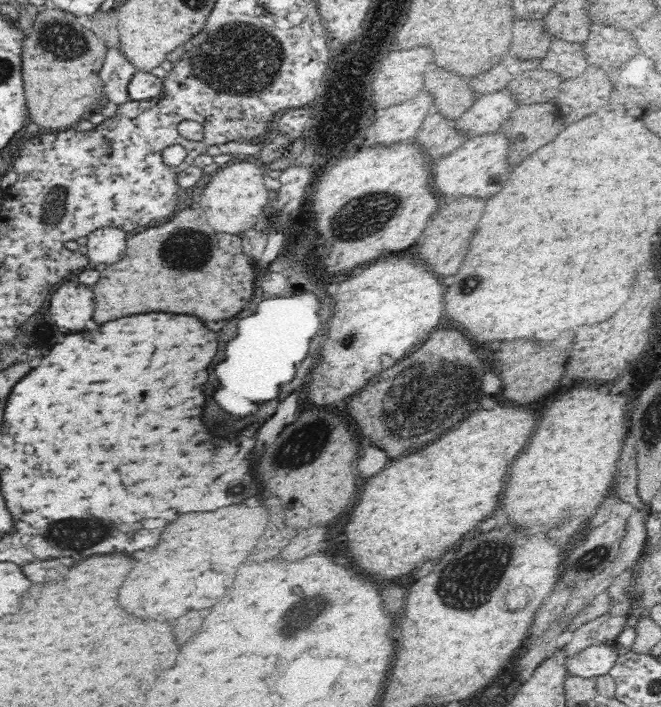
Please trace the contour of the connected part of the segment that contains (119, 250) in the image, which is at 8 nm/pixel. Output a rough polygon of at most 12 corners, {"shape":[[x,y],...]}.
{"shape":[[104,227],[87,238],[87,256],[112,265],[123,258],[130,235]]}

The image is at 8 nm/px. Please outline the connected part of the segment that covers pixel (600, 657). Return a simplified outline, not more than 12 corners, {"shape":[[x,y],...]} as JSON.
{"shape":[[617,641],[585,648],[566,663],[568,674],[610,673],[620,656]]}

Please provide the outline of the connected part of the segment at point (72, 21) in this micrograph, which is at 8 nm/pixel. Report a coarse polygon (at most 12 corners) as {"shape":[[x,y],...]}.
{"shape":[[47,6],[22,74],[39,134],[75,128],[102,104],[108,48]]}

